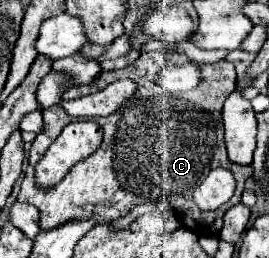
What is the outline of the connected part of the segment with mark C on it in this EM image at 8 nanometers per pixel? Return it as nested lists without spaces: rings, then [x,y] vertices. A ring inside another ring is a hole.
[[[157,52],[155,58],[151,54],[141,54],[131,66],[123,68],[123,70],[113,70],[113,72],[101,72],[89,86],[75,86],[75,88],[69,88],[67,94],[63,96],[63,100],[71,100],[71,98],[79,98],[83,96],[83,90],[85,88],[105,88],[107,84],[115,82],[115,80],[121,80],[121,78],[129,78],[137,84],[137,92],[131,96],[131,100],[127,100],[123,104],[123,108],[119,108],[117,112],[109,114],[107,118],[95,118],[95,122],[103,128],[103,144],[97,148],[95,154],[91,154],[89,158],[81,160],[77,166],[73,166],[73,170],[65,176],[63,182],[59,182],[53,190],[49,192],[39,192],[37,188],[33,188],[31,184],[35,184],[33,176],[35,176],[35,164],[41,160],[43,152],[55,142],[55,136],[61,134],[61,130],[75,118],[71,118],[61,104],[55,104],[47,110],[43,110],[43,118],[45,118],[45,128],[43,132],[35,138],[31,150],[29,150],[29,166],[25,170],[25,176],[23,176],[23,182],[21,182],[21,190],[17,194],[17,200],[19,202],[31,202],[37,210],[39,210],[39,226],[41,230],[53,230],[57,226],[61,226],[63,222],[71,222],[71,220],[87,220],[91,218],[95,224],[109,224],[109,222],[115,222],[117,218],[125,216],[133,206],[137,204],[145,204],[145,202],[159,202],[159,200],[169,200],[175,208],[175,212],[179,214],[181,222],[193,230],[197,236],[217,236],[221,232],[221,226],[223,226],[223,214],[241,202],[241,194],[243,194],[243,186],[245,186],[245,180],[253,174],[253,168],[251,166],[235,166],[229,162],[227,158],[227,150],[225,150],[225,140],[223,140],[223,124],[221,124],[221,108],[223,108],[223,102],[225,98],[235,90],[235,84],[237,84],[237,72],[235,72],[235,66],[227,60],[221,60],[221,62],[215,62],[215,64],[199,64],[201,72],[203,72],[203,80],[197,88],[185,92],[185,94],[169,94],[165,90],[161,90],[161,86],[157,86],[155,78],[157,78],[157,72],[163,64],[167,64],[171,58],[167,52]],[[213,168],[227,168],[233,172],[235,180],[237,180],[237,188],[235,188],[235,194],[233,198],[221,206],[219,210],[215,212],[201,212],[197,208],[197,204],[193,202],[193,188],[207,176],[209,170]]]

